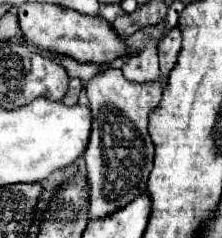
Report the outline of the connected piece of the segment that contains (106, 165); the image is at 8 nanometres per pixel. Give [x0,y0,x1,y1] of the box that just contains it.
[85,28,181,220]

